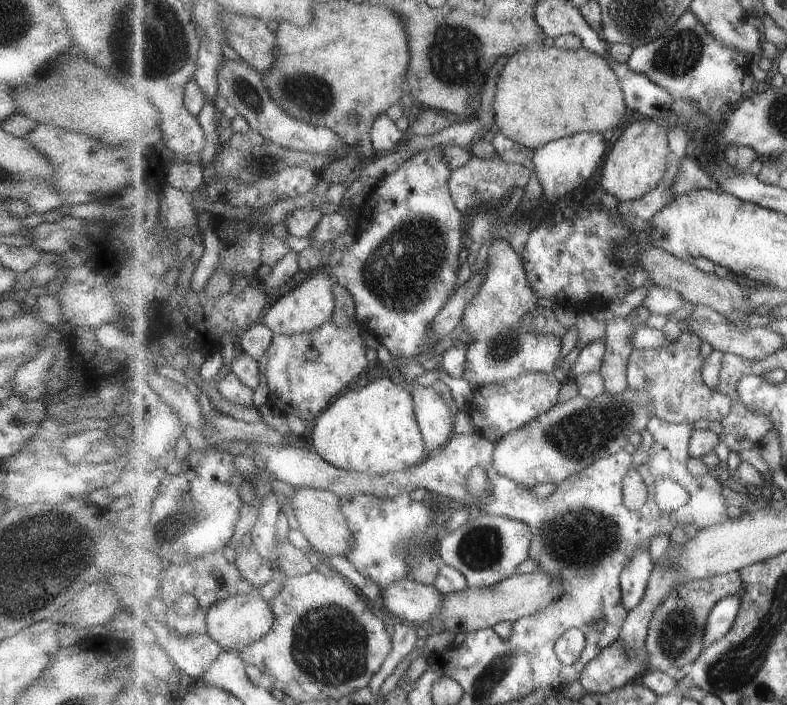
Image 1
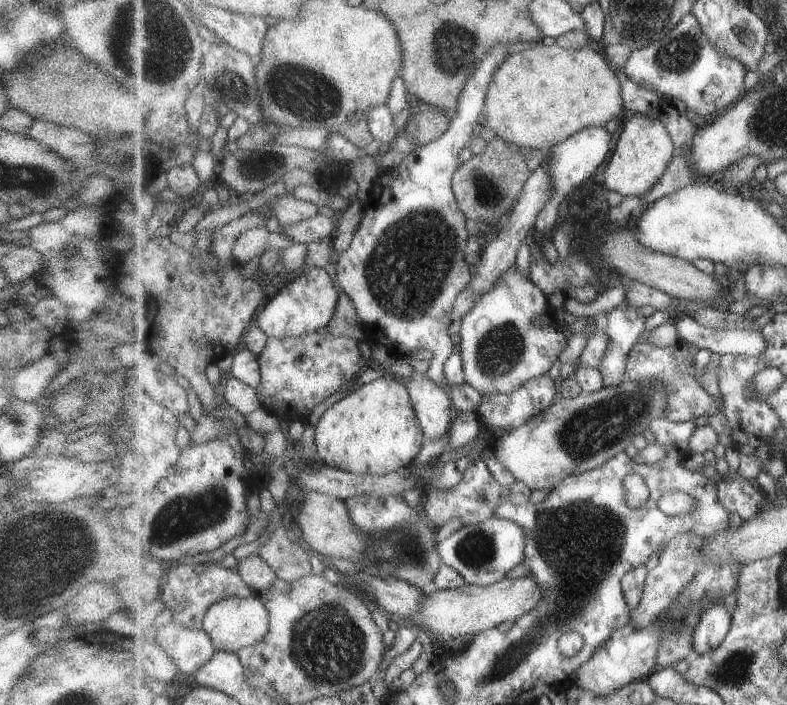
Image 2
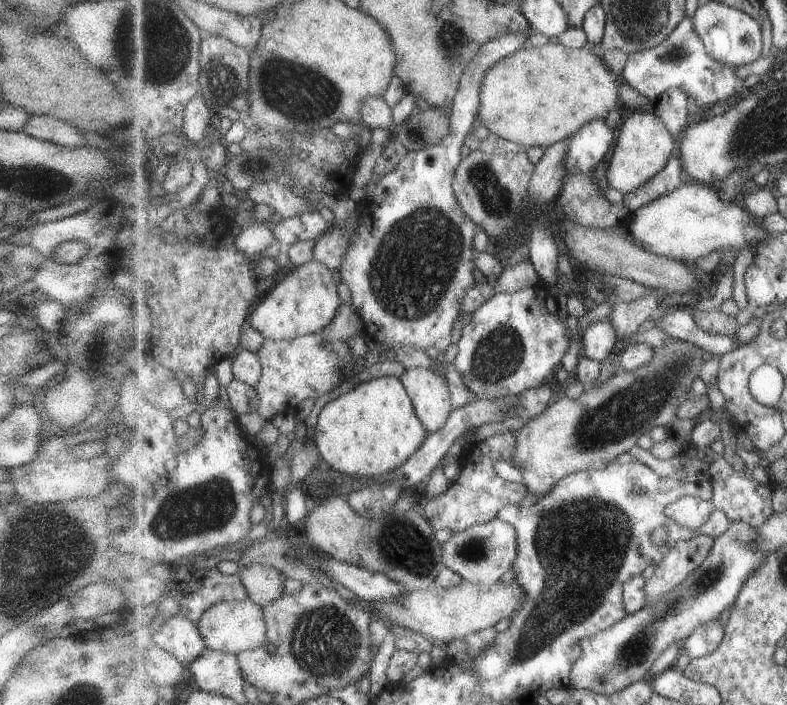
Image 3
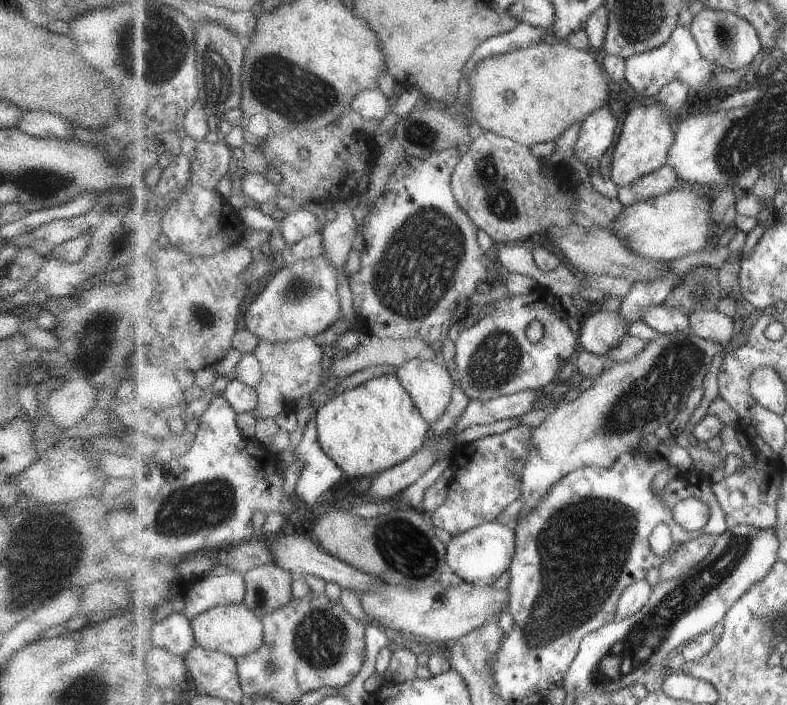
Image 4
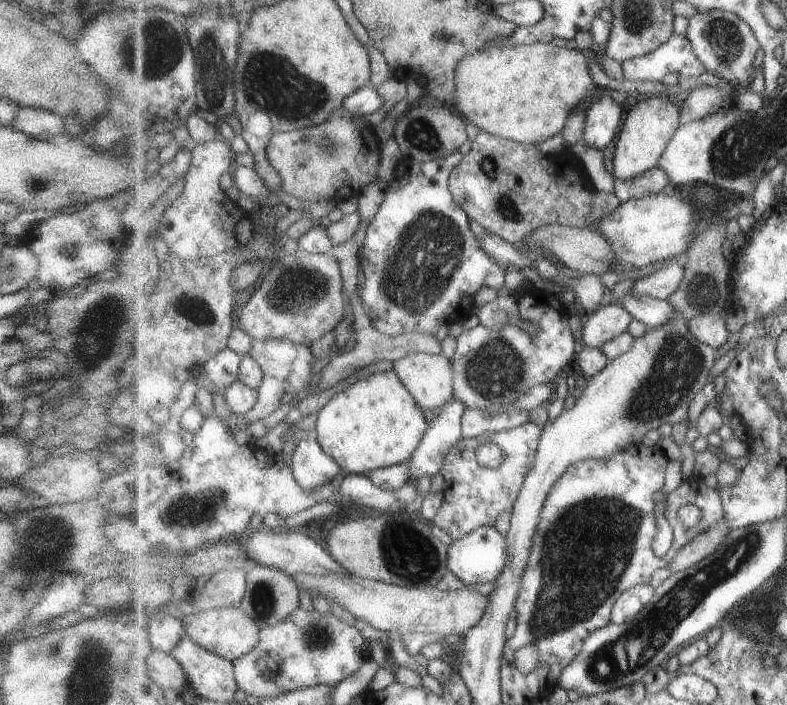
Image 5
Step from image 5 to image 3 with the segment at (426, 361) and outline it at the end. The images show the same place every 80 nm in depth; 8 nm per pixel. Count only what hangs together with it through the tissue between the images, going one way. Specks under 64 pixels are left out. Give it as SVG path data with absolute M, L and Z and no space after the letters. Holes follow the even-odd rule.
M441 364L436 368L409 368L400 380L415 406L418 418L428 433L446 425L454 411L450 384L443 376Z

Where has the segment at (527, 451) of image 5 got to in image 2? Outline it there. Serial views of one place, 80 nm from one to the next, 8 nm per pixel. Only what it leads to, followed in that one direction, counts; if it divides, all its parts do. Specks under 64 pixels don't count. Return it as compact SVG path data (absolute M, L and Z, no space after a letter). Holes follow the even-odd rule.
M479 458L475 460L473 465L465 472L463 480L447 492L439 492L439 490L428 490L428 497L425 503L426 522L438 531L441 526L447 525L453 518L460 519L465 524L474 524L489 520L494 517L495 510L505 502L517 502L517 504L525 504L530 500L531 489L529 489L523 482L516 481L511 488L503 488L495 476L491 474L491 470L487 468L485 460Z

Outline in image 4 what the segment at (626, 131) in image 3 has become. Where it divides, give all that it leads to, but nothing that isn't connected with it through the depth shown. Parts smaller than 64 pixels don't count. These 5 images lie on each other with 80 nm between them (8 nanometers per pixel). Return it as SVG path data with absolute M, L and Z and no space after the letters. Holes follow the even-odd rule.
M653 99L629 111L613 150L610 170L613 182L619 188L627 186L667 164L670 148L675 142L676 129L672 116Z

